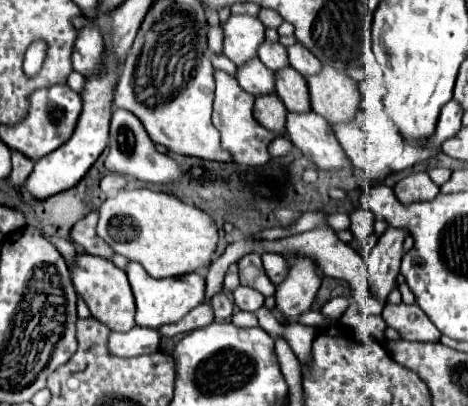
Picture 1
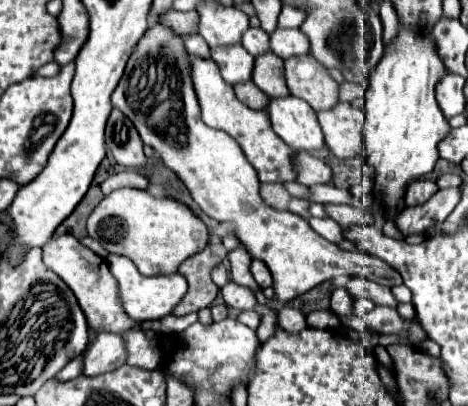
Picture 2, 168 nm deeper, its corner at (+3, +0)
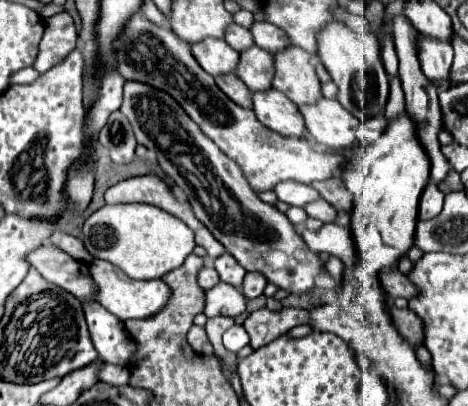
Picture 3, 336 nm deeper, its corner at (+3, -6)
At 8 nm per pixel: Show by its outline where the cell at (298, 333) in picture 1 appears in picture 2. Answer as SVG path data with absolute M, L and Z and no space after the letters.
M281 307L279 309L279 323L287 333L299 333L307 327L305 315L297 309L291 309L291 307Z

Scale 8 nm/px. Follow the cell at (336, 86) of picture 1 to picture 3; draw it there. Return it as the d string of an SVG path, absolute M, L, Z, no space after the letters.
M295 45L273 55L273 87L285 93L297 105L315 103L317 99L321 99L319 79L315 75L311 59L313 57L307 51Z

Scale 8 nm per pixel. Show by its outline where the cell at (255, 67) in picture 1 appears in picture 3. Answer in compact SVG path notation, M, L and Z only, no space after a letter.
M203 39L191 45L191 53L197 63L213 77L235 71L239 61L239 53L231 49L223 39Z

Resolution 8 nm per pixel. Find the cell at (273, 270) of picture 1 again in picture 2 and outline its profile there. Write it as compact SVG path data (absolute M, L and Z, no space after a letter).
M253 259L253 263L251 263L251 273L253 273L253 277L255 277L255 281L259 283L259 287L261 287L261 289L265 289L265 287L271 287L271 285L273 285L271 271L267 269L267 265L265 265L263 261Z

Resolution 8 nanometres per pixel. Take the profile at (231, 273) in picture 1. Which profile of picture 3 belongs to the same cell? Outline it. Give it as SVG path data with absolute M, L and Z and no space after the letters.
M205 265L205 267L201 267L201 271L199 271L199 275L197 275L197 283L199 283L199 287L201 289L209 289L209 287L215 287L217 283L219 283L219 275L217 275L217 271L215 271L215 267L213 265Z

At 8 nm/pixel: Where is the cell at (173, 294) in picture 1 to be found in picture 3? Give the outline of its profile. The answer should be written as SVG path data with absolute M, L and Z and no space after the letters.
M93 259L89 263L89 271L91 271L91 279L93 279L95 287L97 287L97 297L95 297L97 303L103 305L115 317L119 317L121 321L151 317L169 299L169 287L163 285L161 279L155 279L155 281L133 281L119 267L115 267L115 265L107 263L107 261L99 261L99 259Z

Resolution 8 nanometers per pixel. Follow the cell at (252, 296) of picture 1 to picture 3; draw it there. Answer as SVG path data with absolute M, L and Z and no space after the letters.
M217 283L215 287L205 291L205 309L203 313L211 319L217 315L227 315L227 317L237 317L245 313L245 297L239 289L227 285L227 283Z

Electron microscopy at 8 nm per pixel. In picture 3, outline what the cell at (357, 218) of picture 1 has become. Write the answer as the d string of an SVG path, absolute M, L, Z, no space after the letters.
M315 199L315 201L307 203L303 209L305 209L305 213L309 217L315 217L315 219L319 219L323 223L331 223L335 219L335 215L337 215L337 211L325 199Z

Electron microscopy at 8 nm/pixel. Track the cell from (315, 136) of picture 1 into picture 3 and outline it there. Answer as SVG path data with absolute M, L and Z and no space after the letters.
M265 89L251 93L253 111L257 119L269 127L271 131L285 135L285 137L303 137L305 135L305 123L297 109L297 105L287 99L277 89Z

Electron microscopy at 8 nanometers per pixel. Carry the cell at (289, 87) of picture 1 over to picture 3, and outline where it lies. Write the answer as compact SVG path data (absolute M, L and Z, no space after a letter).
M253 45L247 51L239 53L239 63L235 69L237 77L245 81L251 91L263 91L271 87L273 79L273 55Z

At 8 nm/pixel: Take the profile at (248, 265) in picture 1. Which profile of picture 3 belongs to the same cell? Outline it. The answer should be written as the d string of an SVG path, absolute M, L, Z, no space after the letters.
M223 253L223 255L219 255L217 259L215 259L215 269L217 269L217 273L219 273L219 279L223 281L223 283L229 283L229 285L233 285L233 287L241 287L241 283L243 283L243 277L245 277L245 269L235 261L235 257L233 255L229 255L229 253Z

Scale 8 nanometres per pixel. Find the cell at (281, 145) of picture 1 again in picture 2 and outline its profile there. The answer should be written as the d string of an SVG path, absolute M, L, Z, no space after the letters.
M297 151L293 157L293 169L297 173L297 183L303 183L307 187L317 183L329 183L331 169L321 159L311 157L305 151Z

